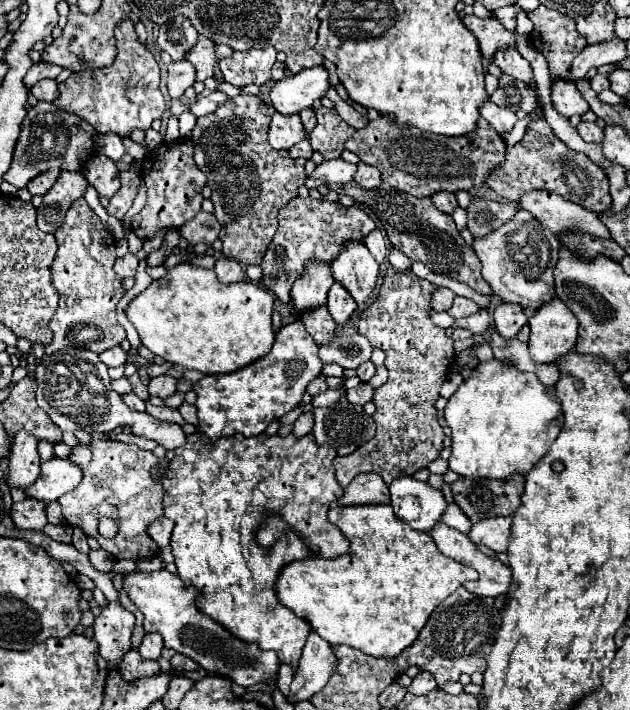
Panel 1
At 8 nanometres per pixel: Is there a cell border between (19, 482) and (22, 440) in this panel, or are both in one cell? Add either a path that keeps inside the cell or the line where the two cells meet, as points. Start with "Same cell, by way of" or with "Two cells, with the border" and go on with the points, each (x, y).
Same cell, by way of (18, 447)

